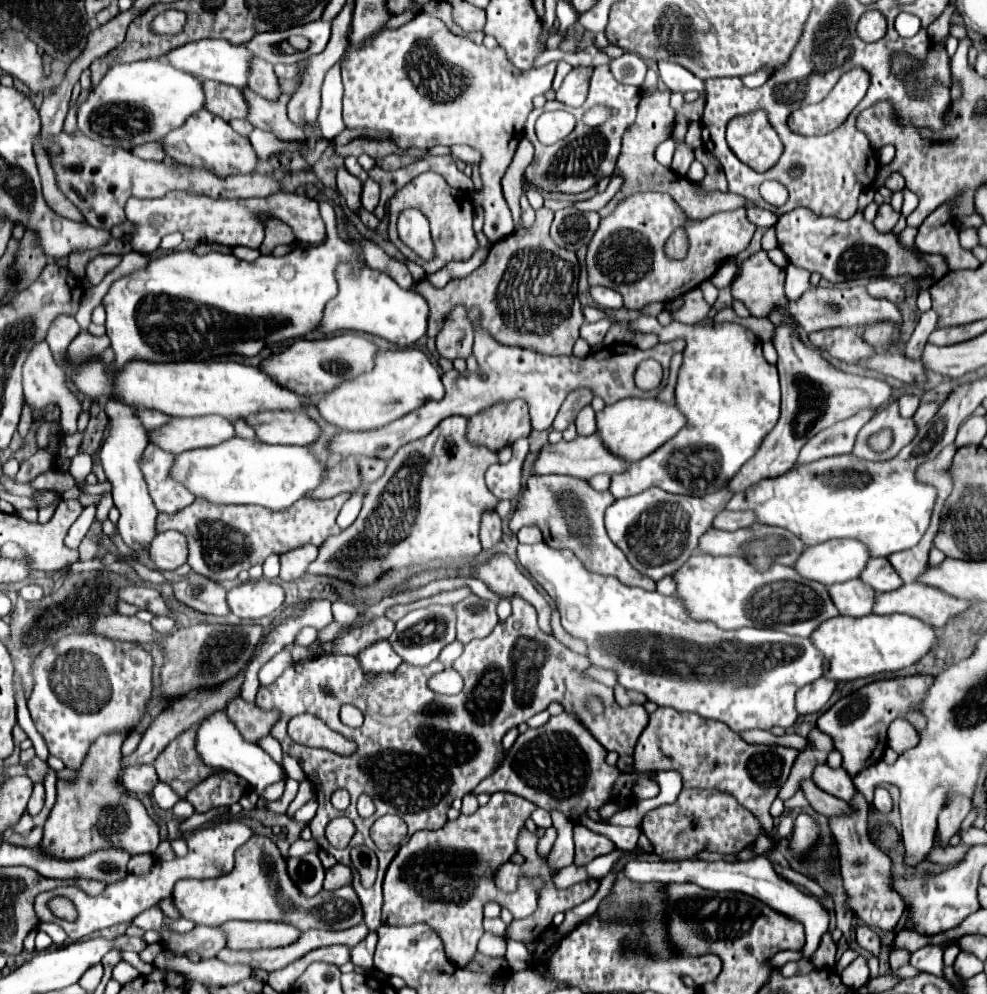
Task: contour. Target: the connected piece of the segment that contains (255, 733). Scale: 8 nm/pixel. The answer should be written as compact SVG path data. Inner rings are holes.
M240 694L234 696L226 706L224 706L226 716L234 722L238 732L242 734L244 740L248 742L258 742L264 736L270 734L270 728L278 720L278 712L266 712L258 708L256 702L246 702Z

